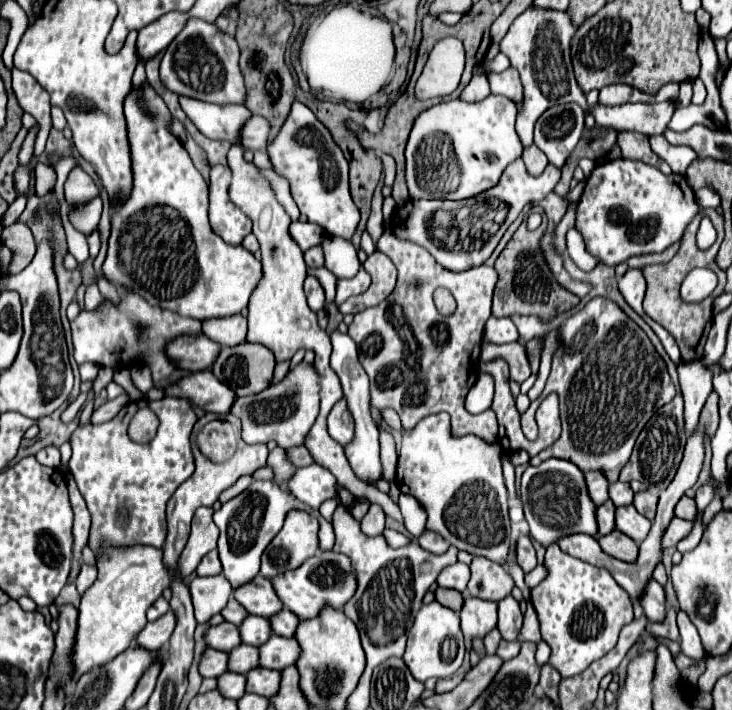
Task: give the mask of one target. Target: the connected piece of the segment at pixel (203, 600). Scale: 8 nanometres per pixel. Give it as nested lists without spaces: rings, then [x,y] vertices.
[[[223,574],[207,576],[207,578],[195,578],[189,586],[193,606],[195,606],[195,620],[197,624],[209,624],[211,616],[219,614],[233,592],[231,584],[227,584],[227,578]]]

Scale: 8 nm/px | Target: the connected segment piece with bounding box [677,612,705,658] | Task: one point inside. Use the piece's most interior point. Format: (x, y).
(690, 644)

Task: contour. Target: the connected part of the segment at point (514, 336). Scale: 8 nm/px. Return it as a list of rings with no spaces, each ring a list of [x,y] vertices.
[[[491,316],[485,324],[483,330],[483,340],[485,342],[495,342],[495,344],[507,344],[507,342],[517,342],[519,340],[519,332],[515,328],[515,324],[511,322],[511,318],[495,318]]]

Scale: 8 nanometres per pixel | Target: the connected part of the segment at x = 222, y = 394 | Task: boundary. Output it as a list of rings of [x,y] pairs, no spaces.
[[[211,370],[183,378],[179,384],[167,388],[165,394],[189,398],[205,412],[215,412],[215,414],[229,414],[237,398],[235,390],[231,390],[227,384],[221,384]]]

